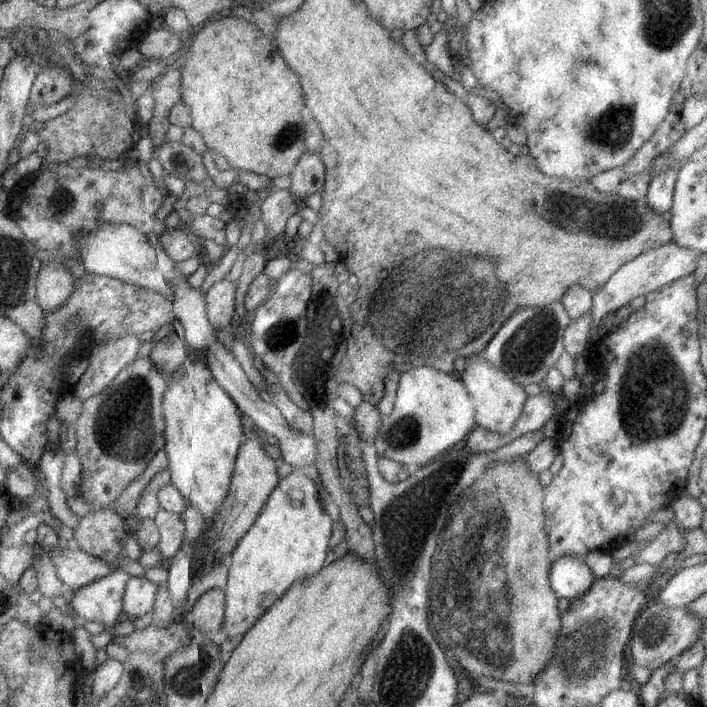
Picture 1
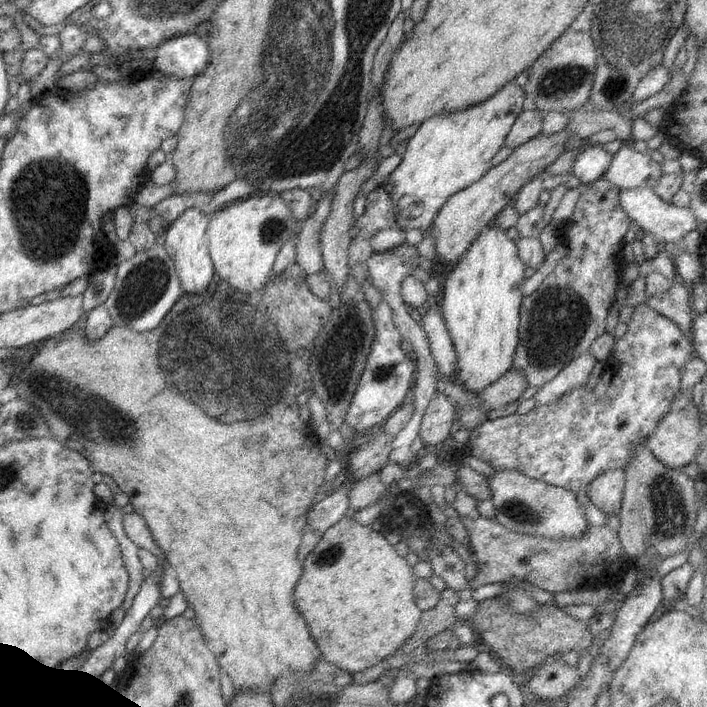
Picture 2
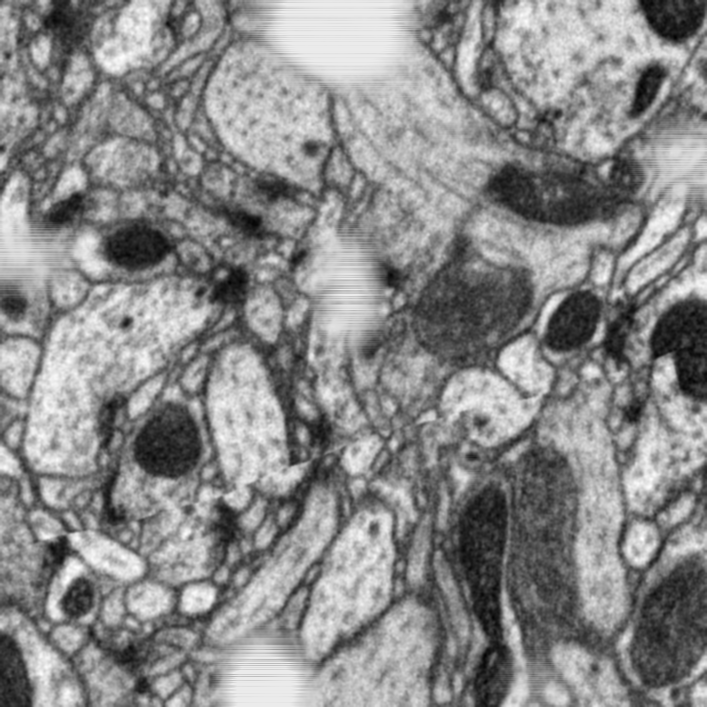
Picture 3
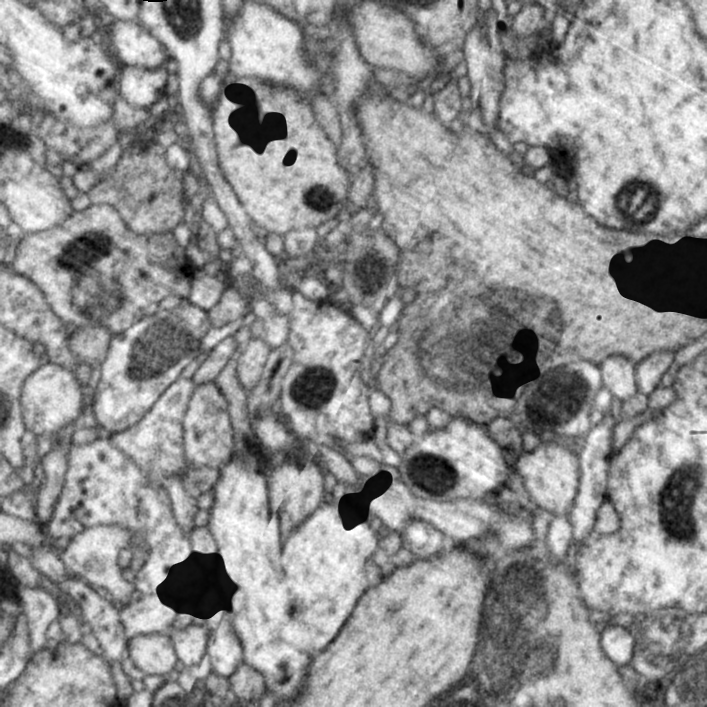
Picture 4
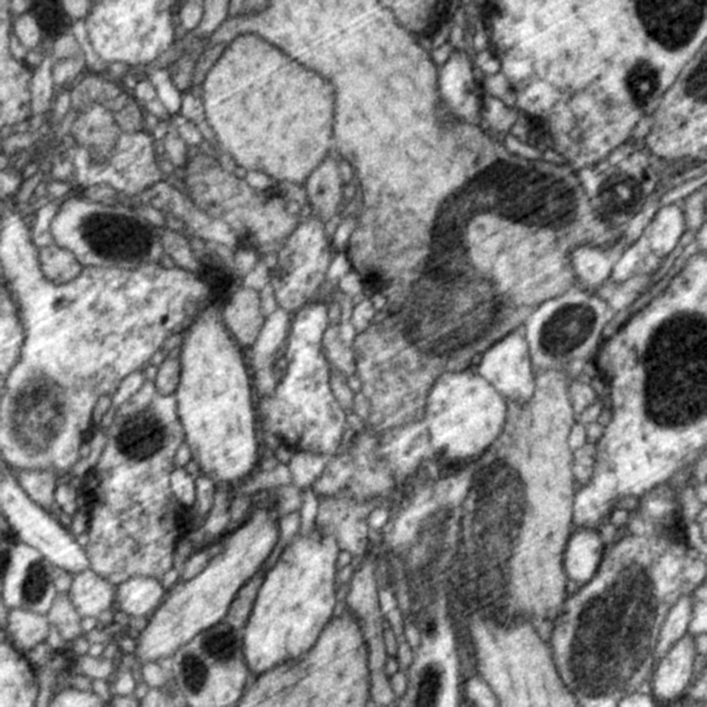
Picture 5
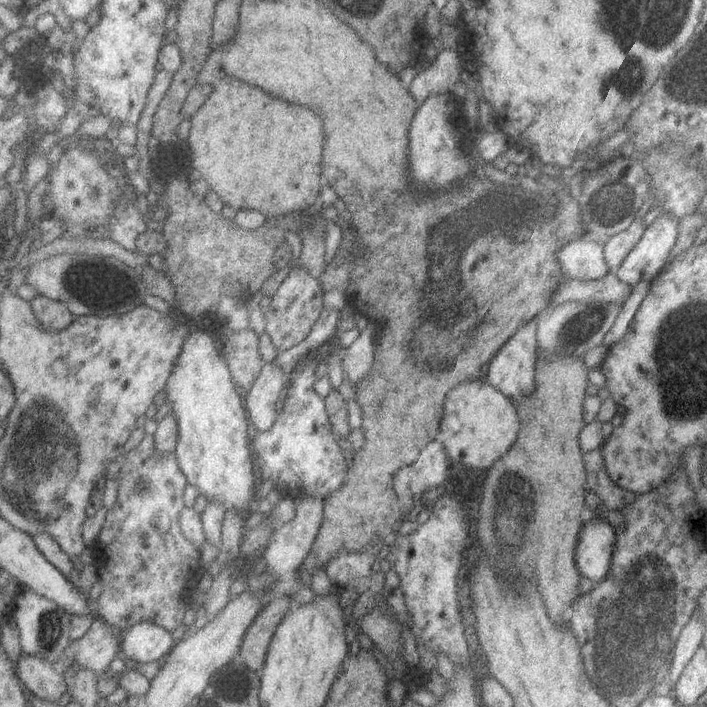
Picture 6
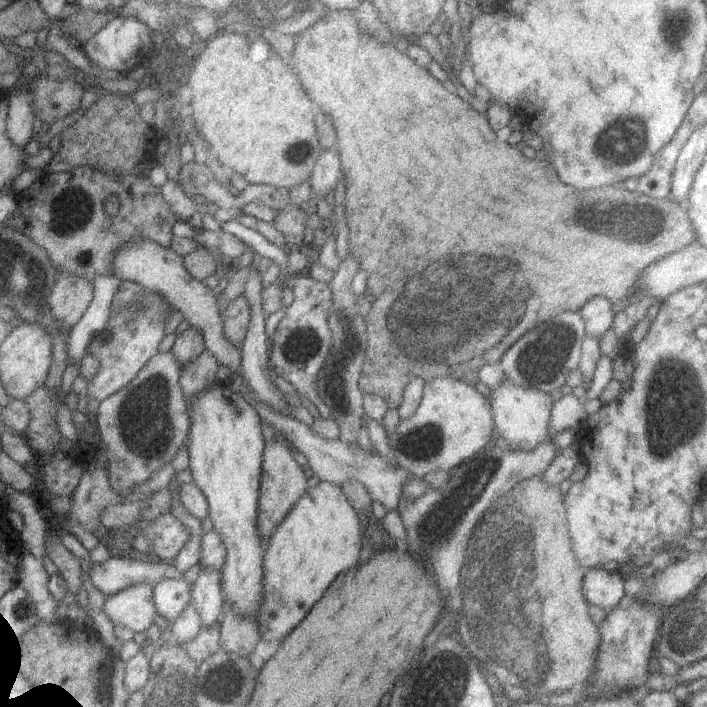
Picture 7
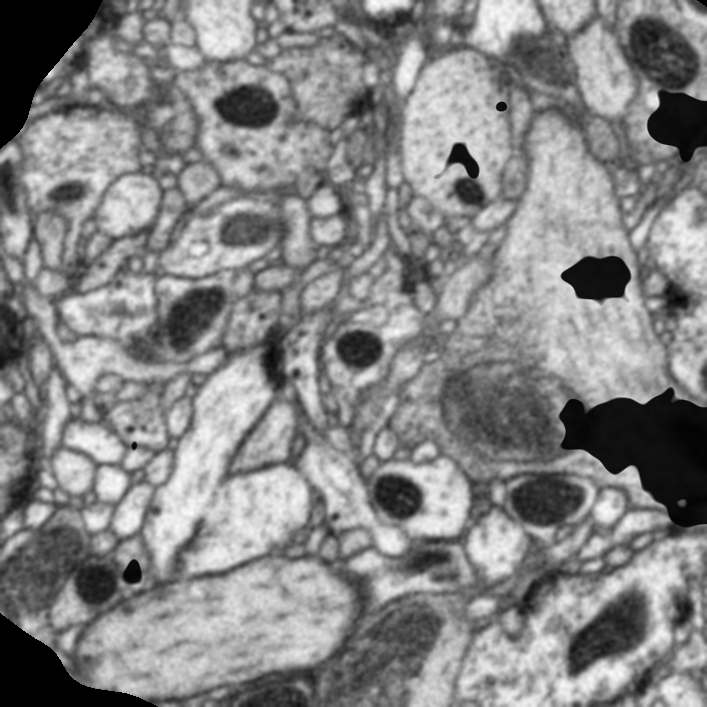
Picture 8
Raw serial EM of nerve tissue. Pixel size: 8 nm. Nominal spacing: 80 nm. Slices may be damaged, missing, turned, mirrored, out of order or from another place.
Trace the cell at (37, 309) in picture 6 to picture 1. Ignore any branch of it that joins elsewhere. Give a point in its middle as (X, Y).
(54, 283)

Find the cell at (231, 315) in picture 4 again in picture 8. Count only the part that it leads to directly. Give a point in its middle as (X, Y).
(329, 231)

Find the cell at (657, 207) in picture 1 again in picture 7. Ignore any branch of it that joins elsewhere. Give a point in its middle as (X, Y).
(690, 159)

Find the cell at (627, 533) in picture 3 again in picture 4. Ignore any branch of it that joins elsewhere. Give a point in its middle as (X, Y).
(617, 644)

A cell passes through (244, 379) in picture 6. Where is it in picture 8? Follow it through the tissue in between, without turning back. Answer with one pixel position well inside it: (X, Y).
(318, 294)

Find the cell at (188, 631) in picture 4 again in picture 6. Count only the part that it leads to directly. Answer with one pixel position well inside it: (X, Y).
(141, 643)

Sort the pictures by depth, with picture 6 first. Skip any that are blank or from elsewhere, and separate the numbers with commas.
6, 5, 3, 2, 1, 7, 8, 4

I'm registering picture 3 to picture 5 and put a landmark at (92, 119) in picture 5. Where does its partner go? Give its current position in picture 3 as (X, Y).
(102, 127)

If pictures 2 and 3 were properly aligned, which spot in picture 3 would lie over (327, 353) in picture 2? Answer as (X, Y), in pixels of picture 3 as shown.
(377, 349)

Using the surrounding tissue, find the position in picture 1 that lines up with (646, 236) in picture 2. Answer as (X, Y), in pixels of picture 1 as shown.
(51, 531)

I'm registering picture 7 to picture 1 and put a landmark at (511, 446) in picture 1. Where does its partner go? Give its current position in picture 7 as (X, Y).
(535, 451)

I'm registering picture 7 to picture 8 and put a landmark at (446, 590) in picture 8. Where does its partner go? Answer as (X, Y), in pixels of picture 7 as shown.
(512, 489)

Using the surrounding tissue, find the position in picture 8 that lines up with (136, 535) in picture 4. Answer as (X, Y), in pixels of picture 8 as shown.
(128, 370)

